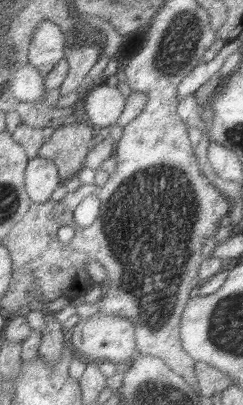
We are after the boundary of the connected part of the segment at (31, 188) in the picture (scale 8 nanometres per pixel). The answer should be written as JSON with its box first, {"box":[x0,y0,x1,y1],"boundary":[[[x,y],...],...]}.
{"box":[26,156,62,204],"boundary":[[[36,156],[28,160],[26,166],[26,192],[32,200],[32,204],[44,204],[50,200],[50,194],[56,186],[62,184],[62,178],[58,176],[58,166],[54,160]]]}

